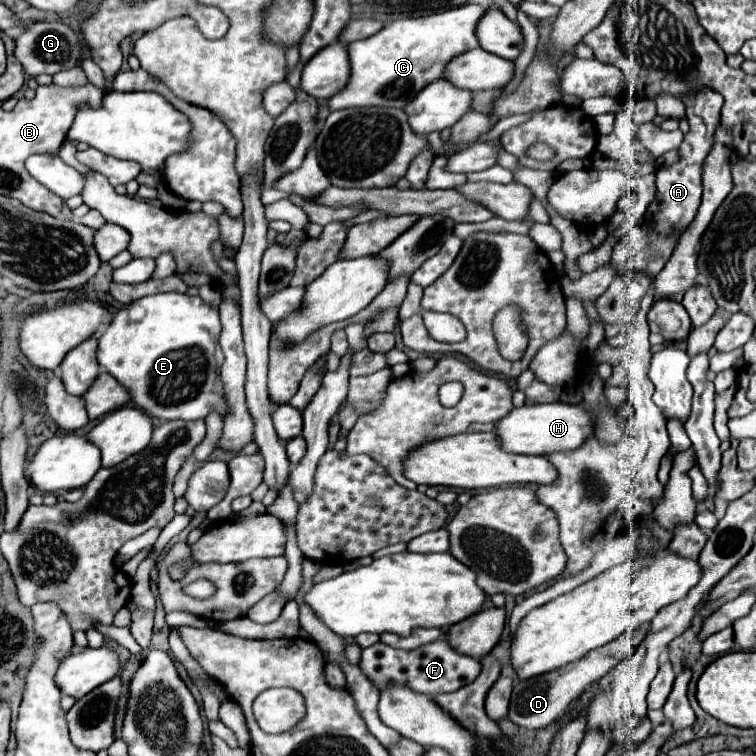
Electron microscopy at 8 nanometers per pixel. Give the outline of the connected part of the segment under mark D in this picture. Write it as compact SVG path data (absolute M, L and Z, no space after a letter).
M642 627L640 631L624 633L624 635L620 635L616 641L610 641L608 645L602 645L602 647L598 647L598 649L592 649L592 651L588 651L582 659L572 661L572 663L564 665L564 667L552 669L552 671L548 671L546 675L538 675L538 677L532 677L532 679L524 679L524 681L514 683L508 717L510 717L516 725L526 727L526 729L540 729L540 727L546 727L546 725L558 721L558 719L566 713L568 705L570 705L588 685L592 685L594 681L602 679L612 667L616 667L620 661L624 661L628 655L632 655L636 643L640 643L640 639L644 637L644 631L648 631L648 627Z

